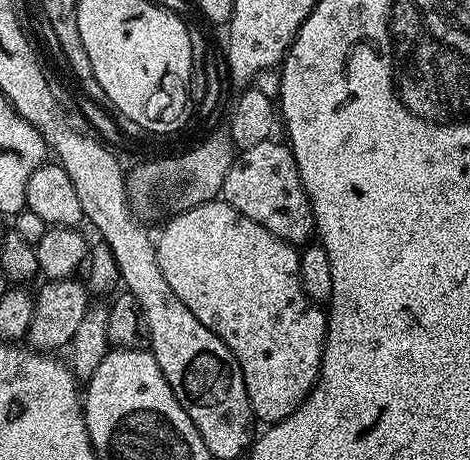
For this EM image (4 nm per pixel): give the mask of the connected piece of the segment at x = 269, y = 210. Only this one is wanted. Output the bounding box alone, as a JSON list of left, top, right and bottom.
[221,138,315,245]

